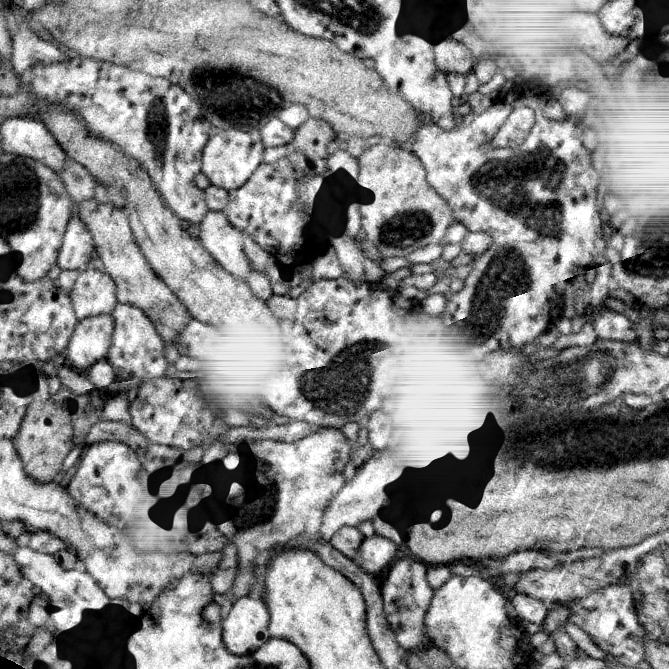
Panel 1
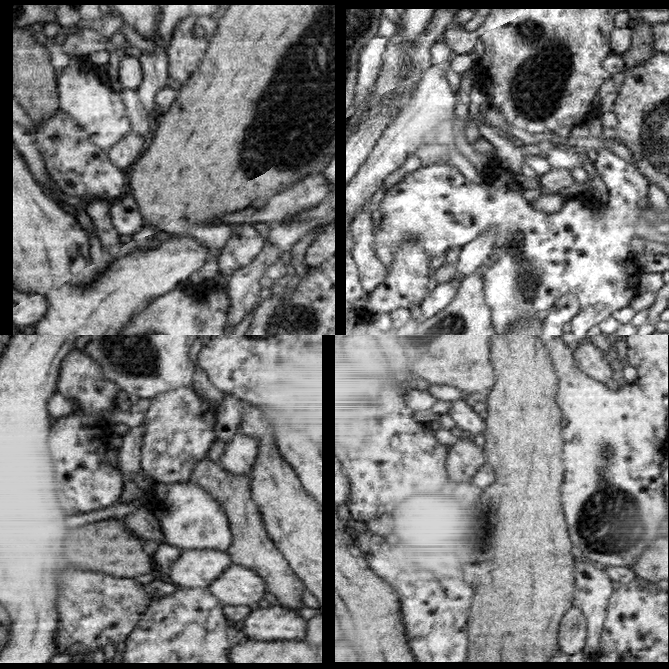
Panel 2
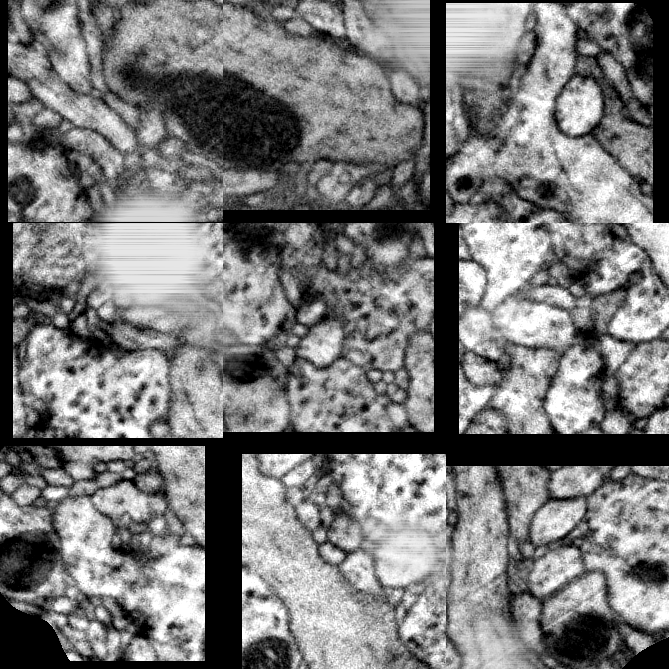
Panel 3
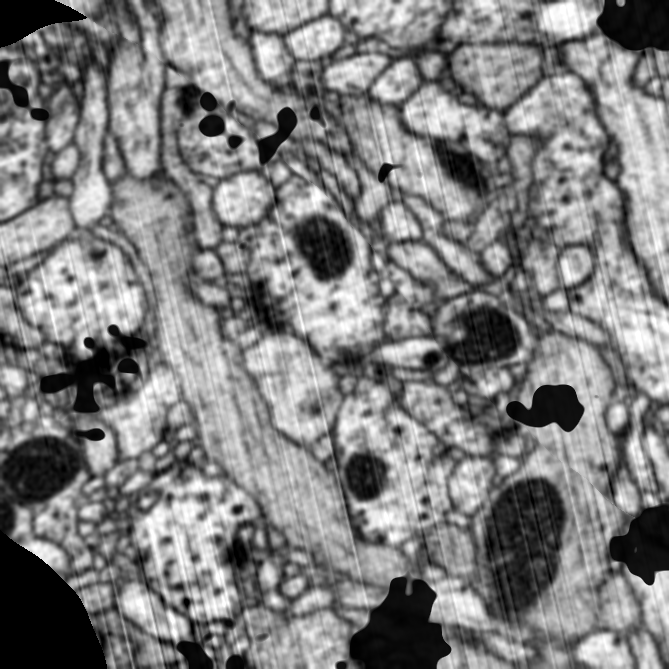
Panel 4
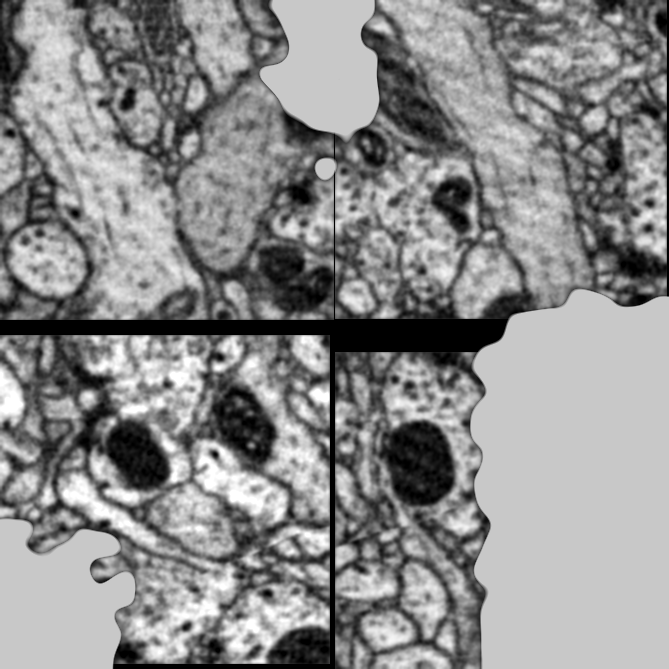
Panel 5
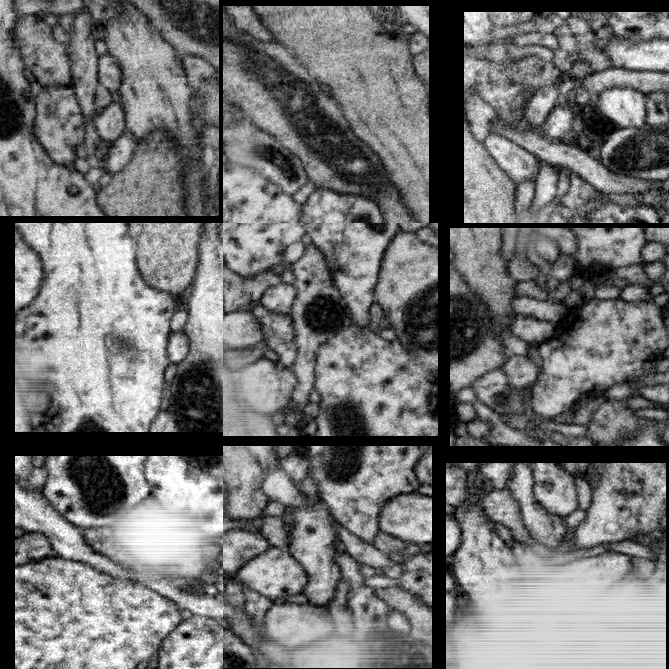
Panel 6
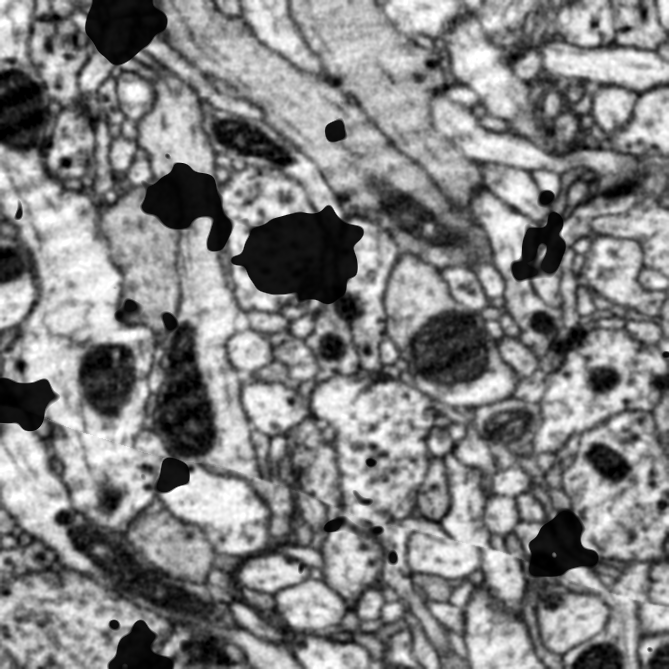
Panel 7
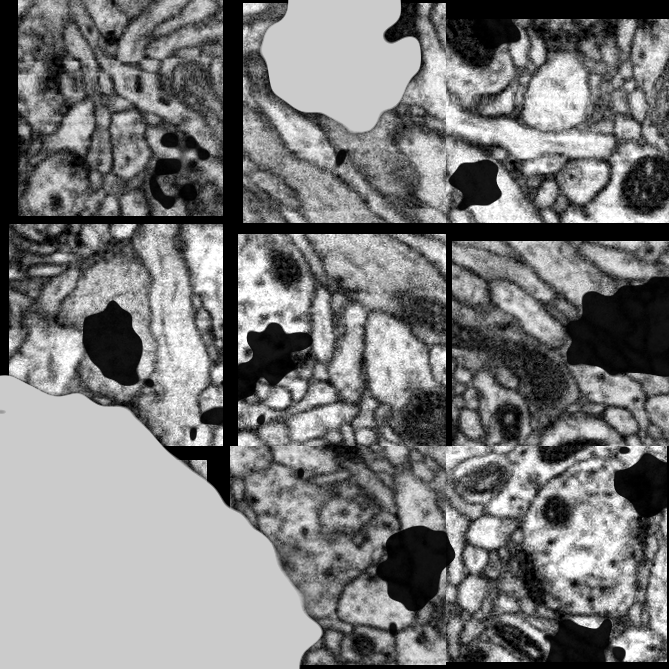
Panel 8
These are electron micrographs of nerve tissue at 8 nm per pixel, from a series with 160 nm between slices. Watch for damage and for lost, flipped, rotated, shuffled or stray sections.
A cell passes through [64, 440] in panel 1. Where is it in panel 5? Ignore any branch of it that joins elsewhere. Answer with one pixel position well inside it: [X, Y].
[202, 522]

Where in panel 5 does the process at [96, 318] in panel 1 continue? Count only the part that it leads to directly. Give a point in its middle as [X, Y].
[321, 535]

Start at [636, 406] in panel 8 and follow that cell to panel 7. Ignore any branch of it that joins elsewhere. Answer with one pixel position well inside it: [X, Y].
[623, 257]

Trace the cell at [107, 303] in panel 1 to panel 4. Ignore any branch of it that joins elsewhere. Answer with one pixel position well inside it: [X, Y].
[352, 75]

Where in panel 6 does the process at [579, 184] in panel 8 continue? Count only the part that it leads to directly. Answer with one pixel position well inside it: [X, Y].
[623, 107]

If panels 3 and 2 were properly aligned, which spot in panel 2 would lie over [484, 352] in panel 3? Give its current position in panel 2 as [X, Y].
[240, 427]

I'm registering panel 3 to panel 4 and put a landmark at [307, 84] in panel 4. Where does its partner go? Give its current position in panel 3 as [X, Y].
[510, 558]

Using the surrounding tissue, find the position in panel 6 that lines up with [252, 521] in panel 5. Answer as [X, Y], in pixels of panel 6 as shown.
[211, 541]

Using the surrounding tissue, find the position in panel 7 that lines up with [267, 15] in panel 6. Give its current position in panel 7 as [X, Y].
[299, 28]

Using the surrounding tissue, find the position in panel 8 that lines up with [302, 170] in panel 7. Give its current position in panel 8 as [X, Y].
[283, 239]

